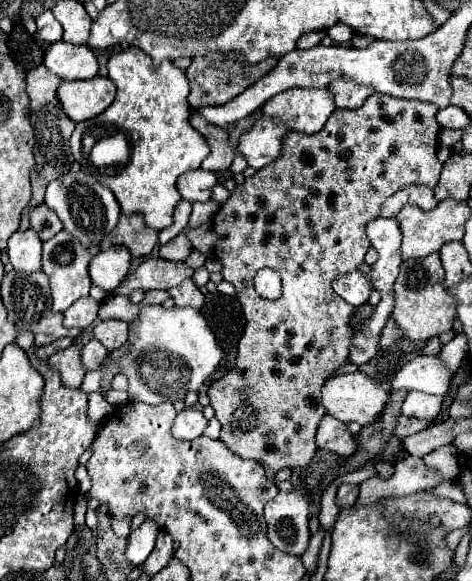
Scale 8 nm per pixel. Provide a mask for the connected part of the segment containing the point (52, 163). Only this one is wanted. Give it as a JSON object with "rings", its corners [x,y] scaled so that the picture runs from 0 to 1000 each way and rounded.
{"rings":[[[93,110],[68,117],[59,124],[59,134],[55,134],[55,158],[64,165],[64,196],[68,196],[68,217],[72,217],[72,231],[76,231],[76,251],[72,251],[72,272],[76,272],[76,289],[68,293],[68,344],[64,351],[51,358],[47,365],[47,379],[42,379],[42,396],[59,396],[64,392],[64,361],[76,358],[81,351],[93,348],[93,327],[102,320],[106,310],[123,306],[123,303],[136,303],[148,296],[148,286],[157,279],[157,269],[148,262],[148,231],[157,227],[157,210],[140,200],[140,193],[131,189],[131,182],[123,179],[123,165],[119,165],[119,155],[127,148],[127,134],[106,127],[97,120]]]}

